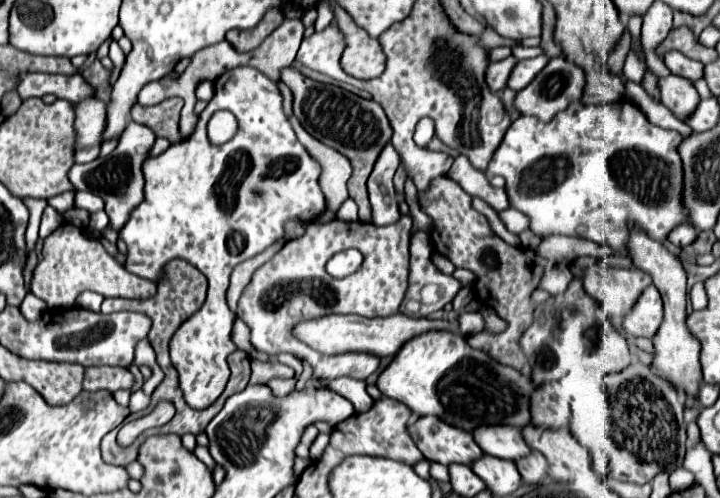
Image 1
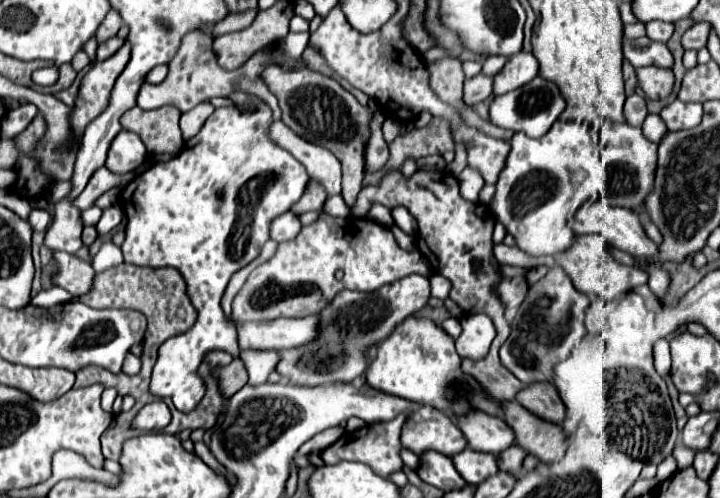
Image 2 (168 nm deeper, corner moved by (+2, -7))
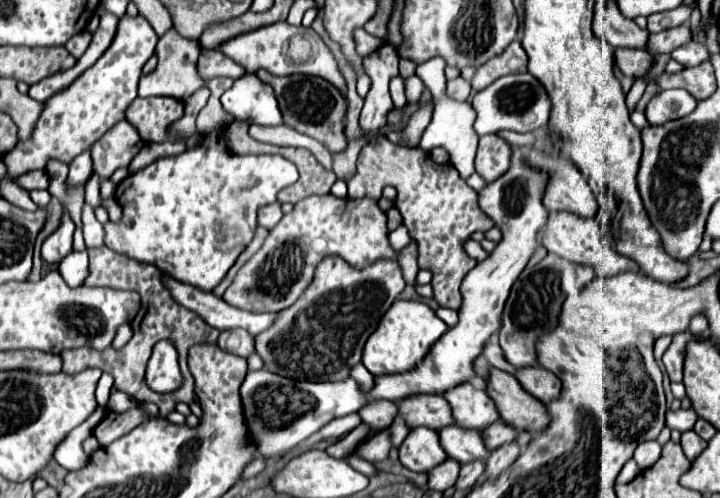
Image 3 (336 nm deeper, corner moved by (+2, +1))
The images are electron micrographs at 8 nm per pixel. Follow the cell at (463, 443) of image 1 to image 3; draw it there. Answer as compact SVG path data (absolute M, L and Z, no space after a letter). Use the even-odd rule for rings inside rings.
M410 396L404 404L398 404L398 414L410 430L426 426L440 432L442 428L454 424L452 408L444 396Z

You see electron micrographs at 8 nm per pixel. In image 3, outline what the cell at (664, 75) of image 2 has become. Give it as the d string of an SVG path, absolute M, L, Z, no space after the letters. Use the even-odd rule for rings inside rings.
M620 48L620 50L616 50L616 64L626 76L644 78L654 64L654 54L646 52L646 50Z

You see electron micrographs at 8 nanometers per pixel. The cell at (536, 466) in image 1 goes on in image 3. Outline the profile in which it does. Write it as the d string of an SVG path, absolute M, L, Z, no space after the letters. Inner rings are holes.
M500 422L500 424L492 424L492 428L488 428L488 432L482 432L482 438L484 438L484 444L486 448L492 452L508 442L514 442L518 436L516 430L508 428L508 424Z

